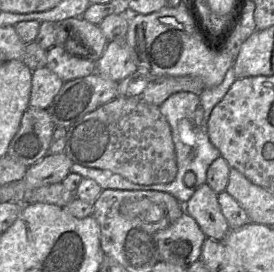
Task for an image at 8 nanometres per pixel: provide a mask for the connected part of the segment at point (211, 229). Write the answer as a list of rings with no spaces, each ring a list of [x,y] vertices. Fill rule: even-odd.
[[[204,183],[184,204],[184,211],[199,225],[206,238],[223,241],[230,231],[228,222],[222,214],[217,193]]]

